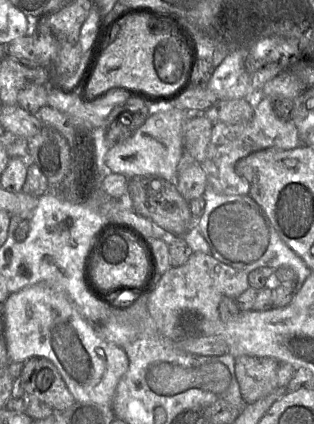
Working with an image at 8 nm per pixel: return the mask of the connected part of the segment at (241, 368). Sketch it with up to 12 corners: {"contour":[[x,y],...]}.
{"contour":[[244,355],[234,366],[252,404],[278,388],[276,360]]}

